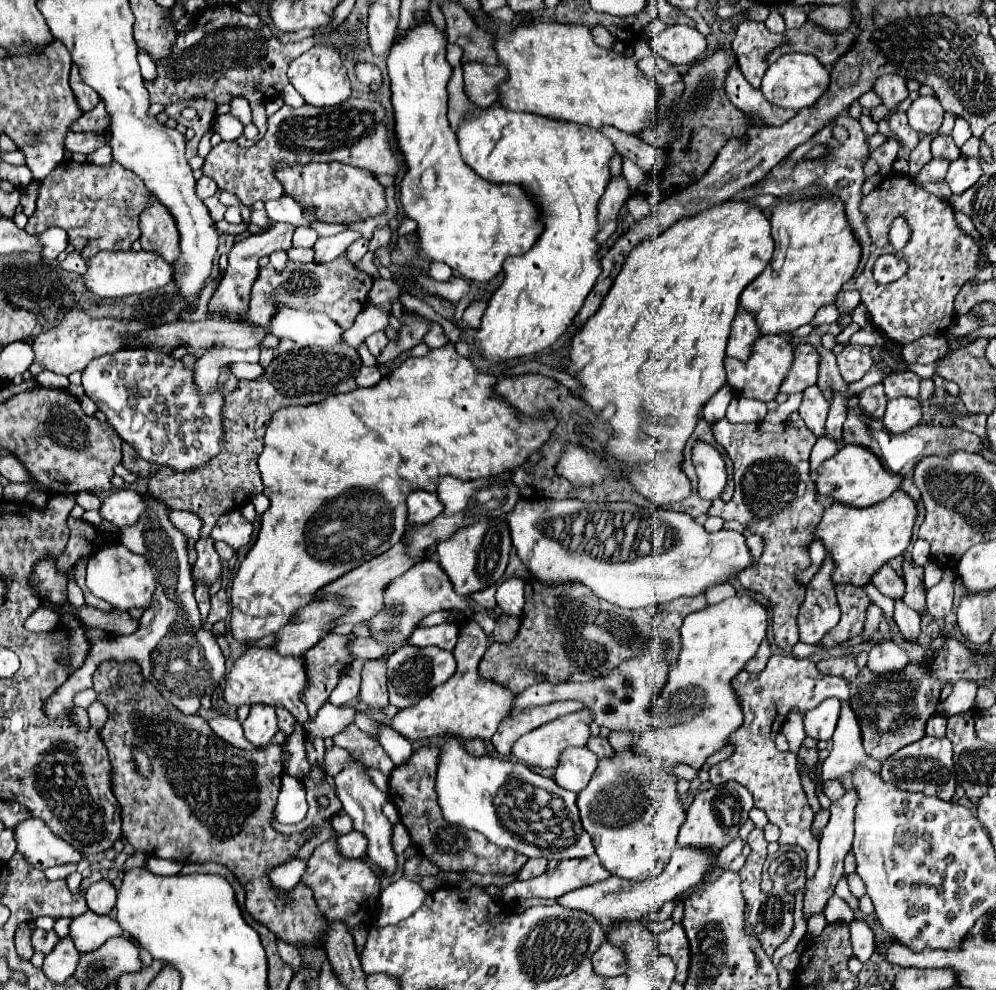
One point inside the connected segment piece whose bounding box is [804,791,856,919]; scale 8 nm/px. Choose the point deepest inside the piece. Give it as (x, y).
(836, 839)

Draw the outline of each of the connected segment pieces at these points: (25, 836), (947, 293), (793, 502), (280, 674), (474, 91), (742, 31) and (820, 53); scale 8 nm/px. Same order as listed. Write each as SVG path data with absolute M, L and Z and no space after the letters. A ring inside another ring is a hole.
M30 817L22 823L18 823L14 827L14 839L18 843L16 851L20 855L24 855L24 859L36 869L48 869L48 867L62 865L62 863L80 863L80 859L82 859L82 855L76 849L72 849L68 843L64 843L64 839L50 833L48 825L42 819L36 819L36 817Z
M888 175L872 193L864 197L862 207L864 213L868 213L868 231L874 241L874 251L866 269L856 277L854 289L862 295L874 327L882 329L894 343L912 343L922 335L938 331L940 327L950 327L956 317L954 299L962 285L978 273L976 261L980 255L978 245L956 227L950 203L930 195L912 183L908 175ZM896 217L904 217L912 231L910 241L896 251L908 263L908 271L896 283L880 285L872 277L872 267L880 253L894 253L888 231Z
M728 419L716 421L712 433L716 443L726 449L734 463L736 491L728 503L714 501L708 515L722 517L724 521L738 521L752 535L764 539L764 551L758 563L740 573L738 581L746 591L762 593L770 601L776 645L784 653L790 653L800 641L796 617L804 601L804 587L796 585L794 573L810 567L808 543L812 541L812 531L824 511L816 501L816 487L810 477L810 451L817 438L806 427L792 427L786 423L734 425Z
M250 647L242 657L238 657L232 665L232 669L226 673L226 687L224 687L224 701L228 705L240 707L240 705L272 705L272 707L284 707L292 711L298 723L306 723L306 709L304 703L300 703L300 691L306 687L306 671L302 657L282 657L276 655L270 647L258 649Z
M464 63L464 91L478 107L490 107L498 97L498 87L508 79L506 67L484 63Z
M742 21L738 23L736 37L732 41L732 51L736 53L738 67L752 87L760 87L762 75L766 71L766 57L776 49L788 43L780 33L772 33L764 23Z
M806 21L800 29L786 31L788 39L792 39L792 47L784 47L784 53L800 51L800 53L812 53L820 59L820 63L830 71L834 61L848 51L854 33L842 31L842 33L826 33L816 23Z

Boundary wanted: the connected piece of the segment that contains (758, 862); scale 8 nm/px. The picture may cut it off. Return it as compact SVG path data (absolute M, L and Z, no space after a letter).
M754 829L748 835L748 845L750 845L750 855L746 859L744 869L740 871L740 879L742 879L742 893L746 899L746 917L748 917L748 927L752 927L752 931L756 931L756 937L760 939L764 951L768 957L772 957L772 953L790 937L792 929L794 929L794 895L792 893L784 893L784 895L772 895L772 893L764 893L760 889L760 875L762 875L762 865L766 861L766 839L762 829Z

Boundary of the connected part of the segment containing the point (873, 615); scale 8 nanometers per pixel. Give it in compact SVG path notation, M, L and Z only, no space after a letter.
M872 603L872 607L868 609L868 627L864 629L864 637L870 637L878 629L880 621L882 621L882 611L880 611L880 607L876 607Z

